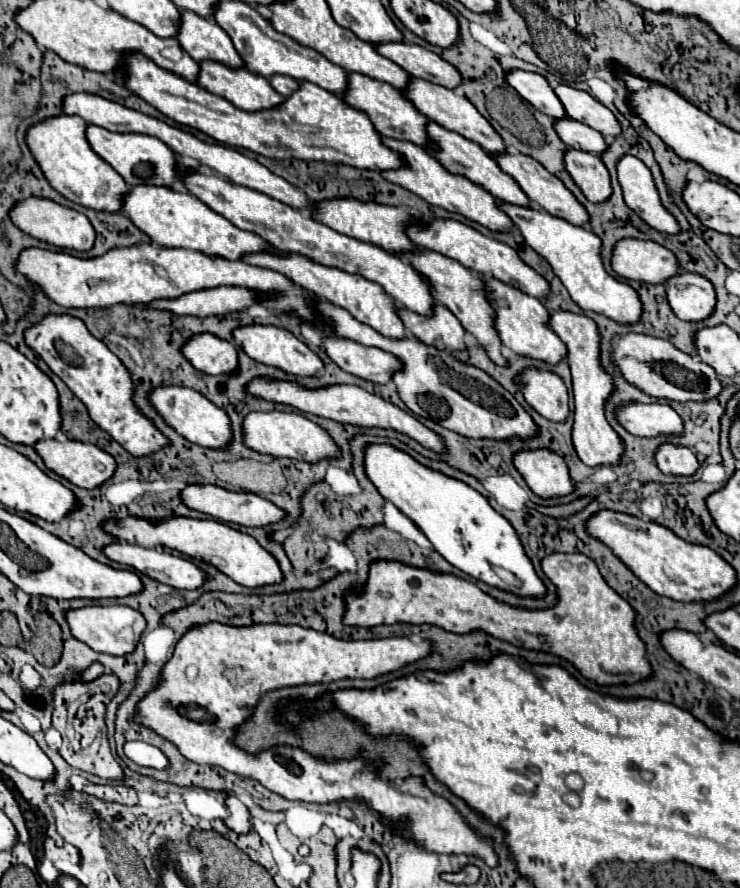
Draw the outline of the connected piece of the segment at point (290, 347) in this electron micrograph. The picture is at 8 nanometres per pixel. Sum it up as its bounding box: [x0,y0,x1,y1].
[233,325,323,375]

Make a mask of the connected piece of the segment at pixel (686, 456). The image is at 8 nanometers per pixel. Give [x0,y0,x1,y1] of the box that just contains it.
[655,443,699,475]

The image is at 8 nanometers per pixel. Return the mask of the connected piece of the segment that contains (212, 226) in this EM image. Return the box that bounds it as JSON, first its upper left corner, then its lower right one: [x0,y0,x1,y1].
[121,183,275,259]

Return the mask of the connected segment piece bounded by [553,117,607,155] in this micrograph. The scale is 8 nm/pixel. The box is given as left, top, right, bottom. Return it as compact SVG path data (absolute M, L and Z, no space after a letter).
M561 117L553 121L553 129L559 135L559 139L567 145L567 147L575 147L581 151L589 151L593 155L599 155L605 151L607 143L605 139L599 135L599 131L587 127L585 123L579 123L571 117Z

